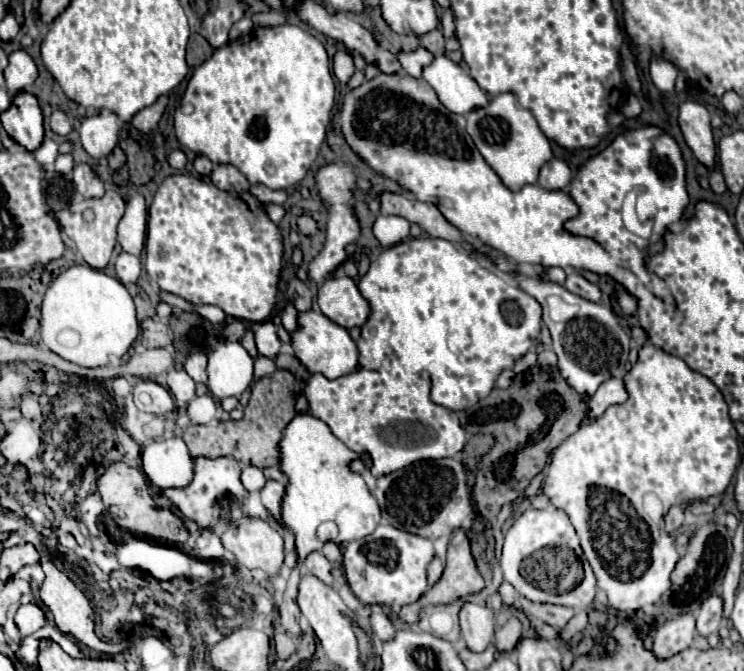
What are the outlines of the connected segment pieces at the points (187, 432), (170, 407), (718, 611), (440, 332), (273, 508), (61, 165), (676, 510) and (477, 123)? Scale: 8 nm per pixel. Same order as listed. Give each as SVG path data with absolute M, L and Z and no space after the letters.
M278 369L270 377L262 377L252 383L252 393L248 405L244 407L242 419L214 423L214 425L188 425L184 429L184 443L188 445L192 457L228 455L258 469L274 467L280 461L280 451L278 451L280 435L296 415L296 399L300 393L302 393L300 381L290 371Z
M142 379L134 385L134 403L140 411L154 415L170 415L176 409L172 395L162 385Z
M710 595L696 617L696 631L702 637L708 637L710 633L716 633L722 625L722 599L720 595Z
M418 237L384 249L356 285L370 303L370 317L360 333L360 367L380 371L396 359L406 371L428 371L434 383L432 401L452 411L464 411L484 399L494 389L498 375L538 343L542 323L538 301L446 239Z
M266 481L266 485L262 487L260 495L262 495L264 507L266 507L272 515L278 515L278 513L280 513L280 499L282 499L282 495L284 495L284 483Z
M58 155L56 161L54 161L54 169L56 169L60 175L64 175L64 177L72 175L72 169L74 169L74 159L72 159L72 155Z
M672 507L672 509L666 513L664 521L666 521L666 531L668 531L668 533L674 533L676 529L680 529L680 527L682 527L684 511L682 511L680 507Z
M512 93L496 95L486 107L470 111L466 119L466 131L472 137L476 149L482 153L486 163L496 171L496 175L510 191L520 191L524 185L532 185L538 181L540 167L548 159L552 159L550 141L540 131L532 111L516 103L516 97Z

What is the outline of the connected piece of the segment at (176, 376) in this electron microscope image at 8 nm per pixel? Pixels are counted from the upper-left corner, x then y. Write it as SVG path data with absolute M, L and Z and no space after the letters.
M184 369L168 371L168 389L172 391L176 401L188 403L194 397L194 379Z

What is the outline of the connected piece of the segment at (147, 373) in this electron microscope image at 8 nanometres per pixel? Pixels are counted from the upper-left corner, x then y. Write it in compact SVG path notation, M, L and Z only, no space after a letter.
M146 349L142 353L134 353L124 365L124 371L134 377L150 379L154 375L168 371L172 365L174 365L174 359L166 349Z

